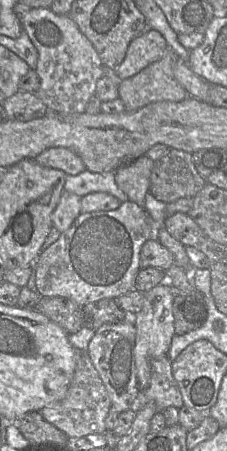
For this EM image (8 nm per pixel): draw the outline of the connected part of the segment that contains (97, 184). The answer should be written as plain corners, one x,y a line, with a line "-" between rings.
85,169
78,175
67,175
64,190
80,197
94,192
106,192
115,196
121,203
128,201
128,196
115,182
114,171
94,173

